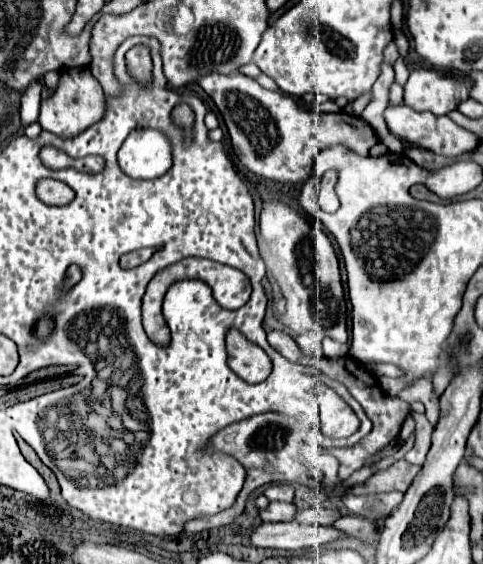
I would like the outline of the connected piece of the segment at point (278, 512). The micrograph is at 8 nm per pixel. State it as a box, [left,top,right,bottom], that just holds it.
[260,501,296,521]

